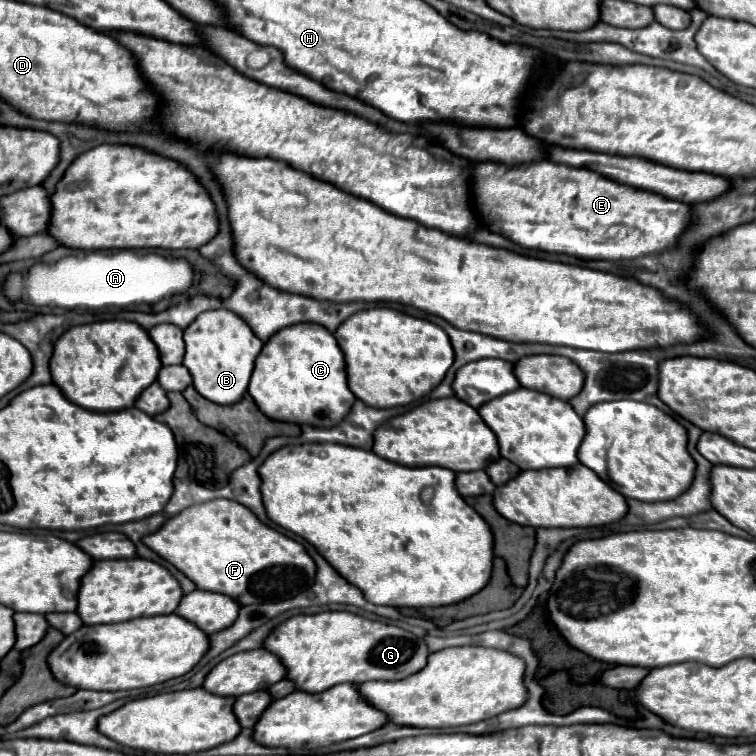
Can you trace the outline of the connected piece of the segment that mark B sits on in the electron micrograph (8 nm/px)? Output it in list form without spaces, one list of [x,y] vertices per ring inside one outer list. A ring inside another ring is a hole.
[[[225,308],[207,310],[185,328],[183,338],[185,338],[183,366],[187,366],[187,370],[191,372],[193,386],[215,404],[239,402],[247,392],[253,362],[263,346],[263,342],[257,336],[253,336],[251,328],[239,316],[235,316],[235,312],[229,312]]]

